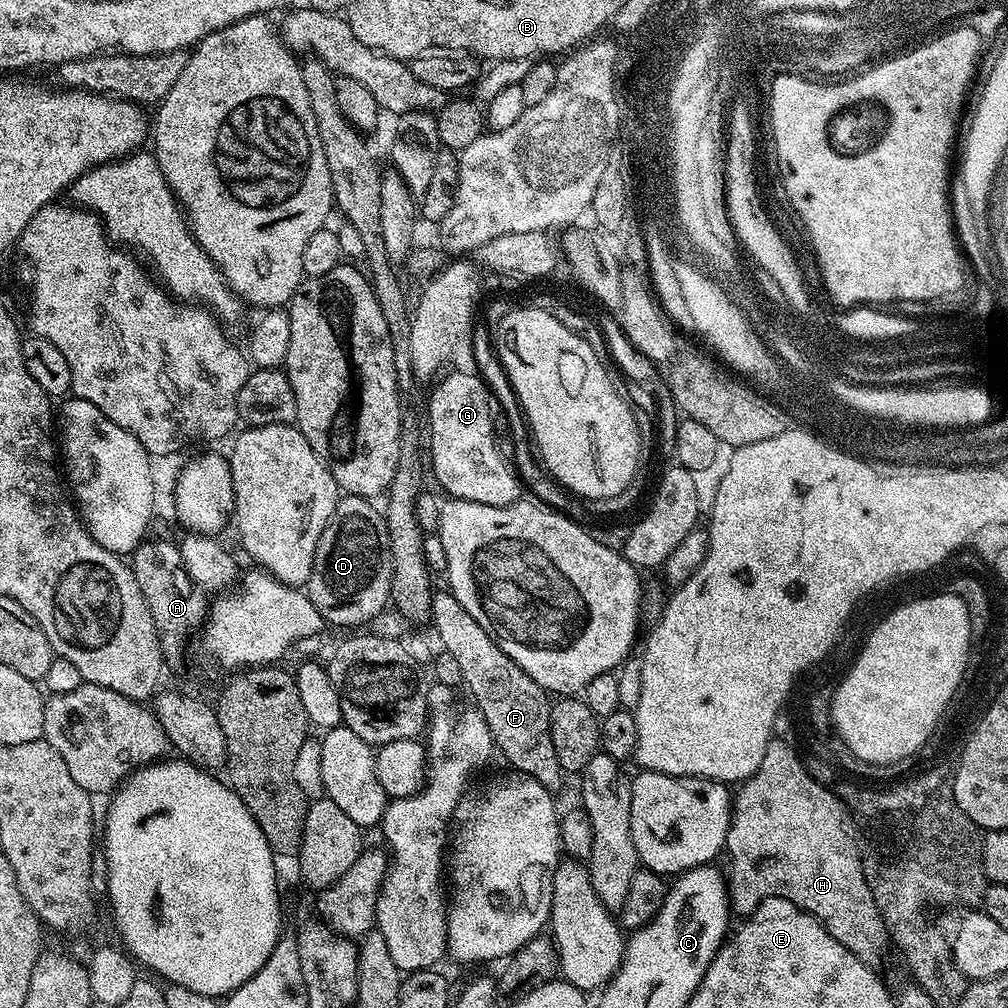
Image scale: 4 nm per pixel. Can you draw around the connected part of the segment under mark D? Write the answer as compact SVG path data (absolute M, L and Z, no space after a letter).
M341 495L336 509L318 538L314 554L314 566L306 585L308 601L320 612L320 617L329 625L356 630L359 624L372 622L389 607L392 594L392 560L388 547L388 530L381 509L376 509L371 499L362 496Z

